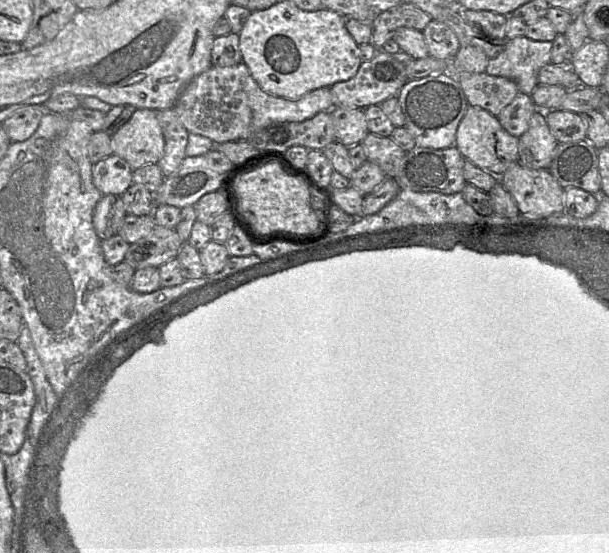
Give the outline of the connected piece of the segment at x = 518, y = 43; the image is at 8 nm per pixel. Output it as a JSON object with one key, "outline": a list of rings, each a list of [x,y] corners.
{"outline":[[[526,36],[510,39],[504,50],[489,59],[486,73],[513,80],[519,92],[531,95],[539,70],[551,63],[553,41],[534,41]]]}

